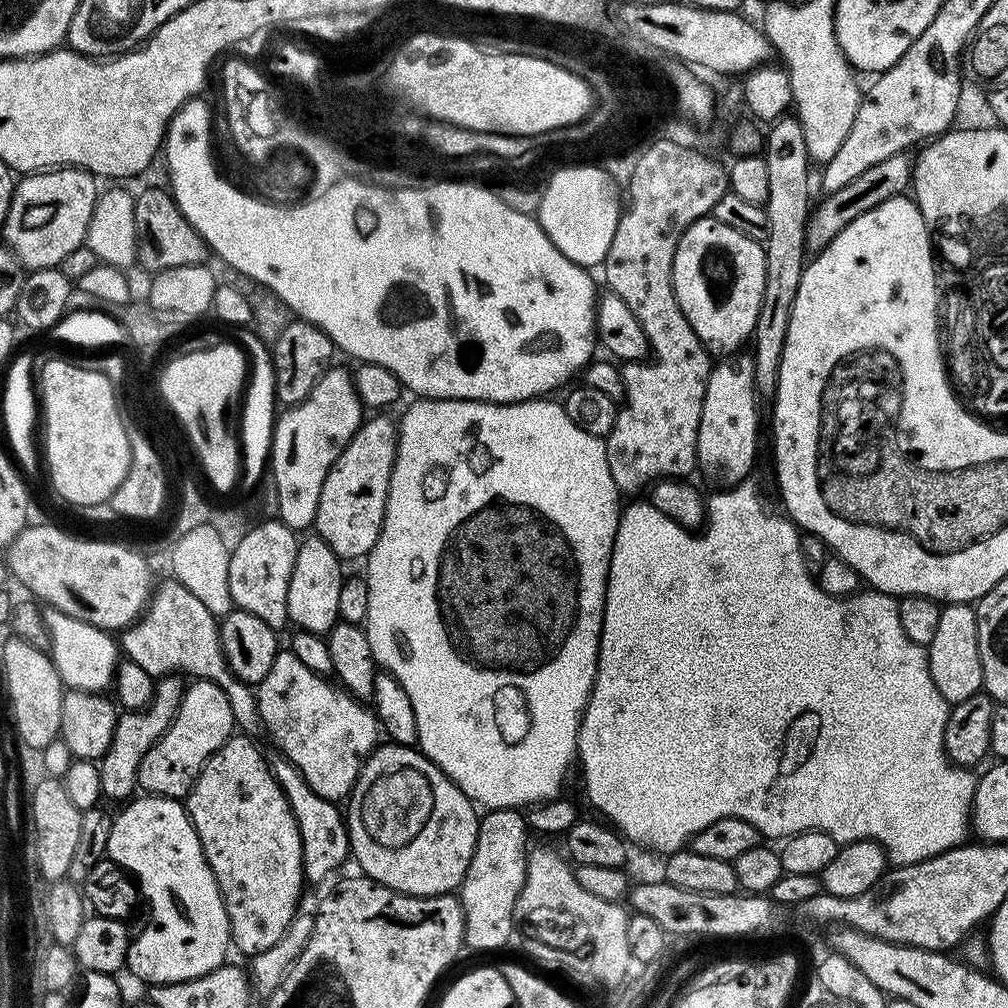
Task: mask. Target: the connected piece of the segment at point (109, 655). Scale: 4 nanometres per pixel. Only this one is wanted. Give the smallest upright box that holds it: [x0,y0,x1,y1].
[43,610,118,693]

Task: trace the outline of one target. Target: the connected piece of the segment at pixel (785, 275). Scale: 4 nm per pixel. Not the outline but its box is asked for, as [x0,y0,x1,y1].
[752,114,810,400]

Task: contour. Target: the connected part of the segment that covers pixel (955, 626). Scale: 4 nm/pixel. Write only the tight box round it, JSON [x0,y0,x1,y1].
[926,604,983,705]

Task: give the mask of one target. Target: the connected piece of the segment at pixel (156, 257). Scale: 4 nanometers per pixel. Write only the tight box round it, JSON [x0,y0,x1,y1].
[134,187,210,273]

